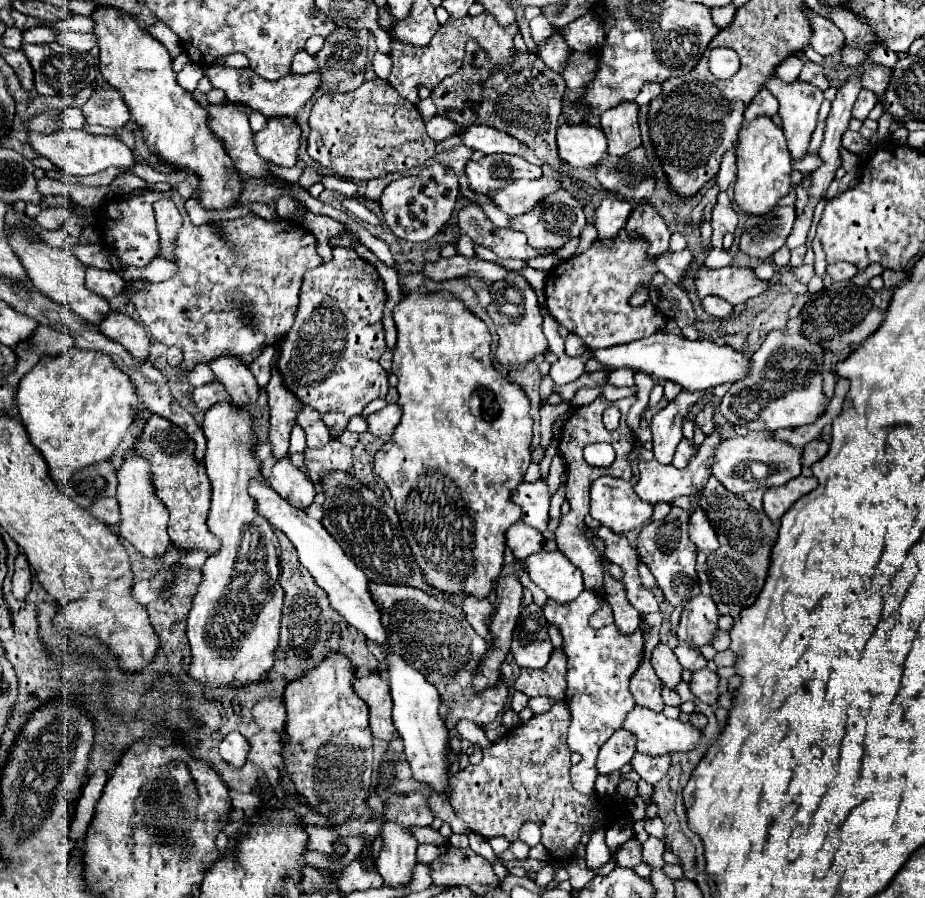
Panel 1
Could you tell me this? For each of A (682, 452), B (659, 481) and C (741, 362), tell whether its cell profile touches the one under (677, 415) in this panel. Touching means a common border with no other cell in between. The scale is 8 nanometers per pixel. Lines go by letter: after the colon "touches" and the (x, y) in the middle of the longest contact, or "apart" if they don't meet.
A: touches (675, 449)
B: touches (660, 462)
C: touches (692, 391)

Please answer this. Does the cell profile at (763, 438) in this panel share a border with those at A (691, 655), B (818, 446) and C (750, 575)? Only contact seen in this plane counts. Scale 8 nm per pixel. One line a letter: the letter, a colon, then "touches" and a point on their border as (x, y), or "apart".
A: apart
B: touches (801, 456)
C: touches (725, 487)

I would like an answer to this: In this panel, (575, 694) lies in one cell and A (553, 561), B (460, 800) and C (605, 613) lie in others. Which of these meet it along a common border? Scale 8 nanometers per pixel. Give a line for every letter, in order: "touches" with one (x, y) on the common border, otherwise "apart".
A: touches (567, 601)
B: touches (568, 725)
C: touches (592, 613)

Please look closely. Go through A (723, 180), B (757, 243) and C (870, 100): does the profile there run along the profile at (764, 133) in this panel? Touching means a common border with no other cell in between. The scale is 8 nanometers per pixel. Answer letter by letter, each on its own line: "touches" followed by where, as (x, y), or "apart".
A: touches (735, 164)
B: touches (762, 214)
C: apart

